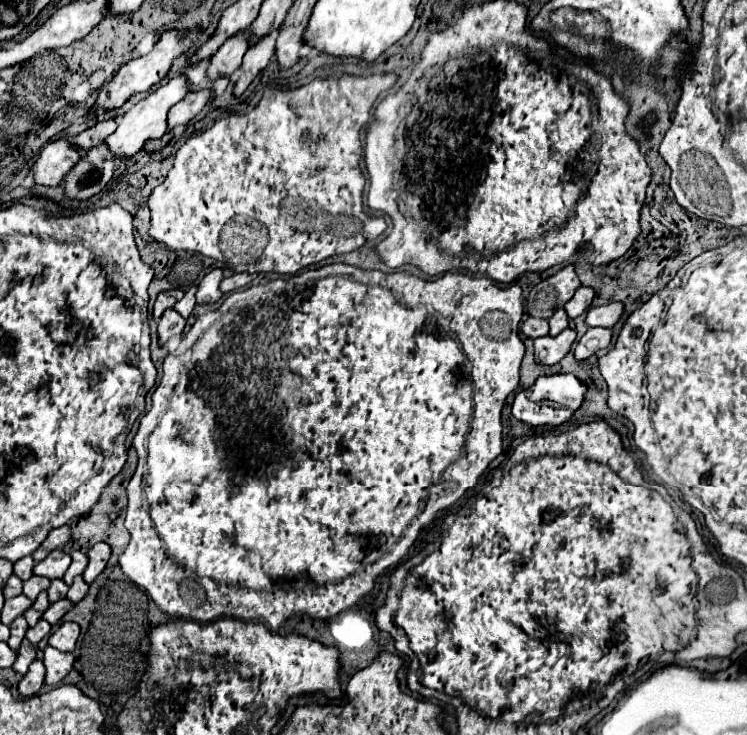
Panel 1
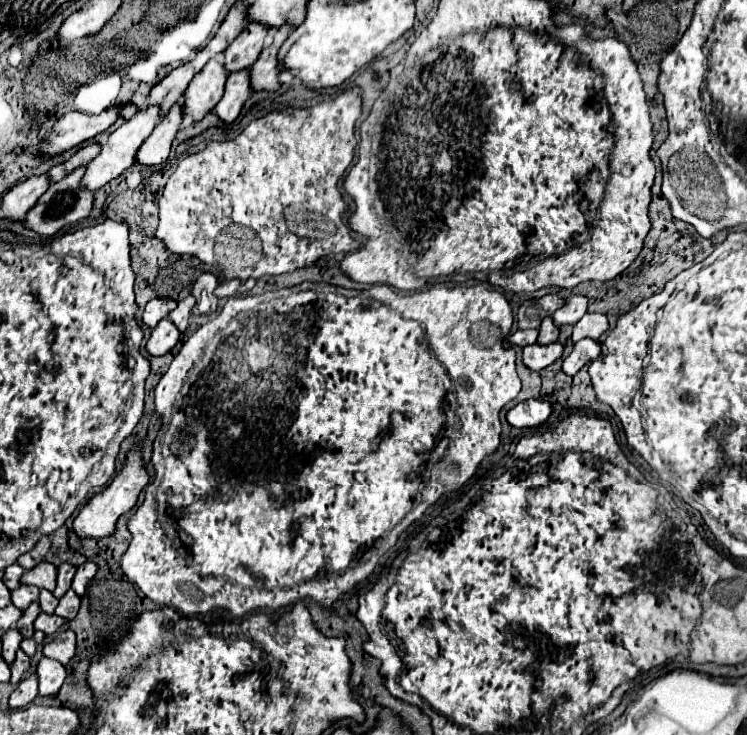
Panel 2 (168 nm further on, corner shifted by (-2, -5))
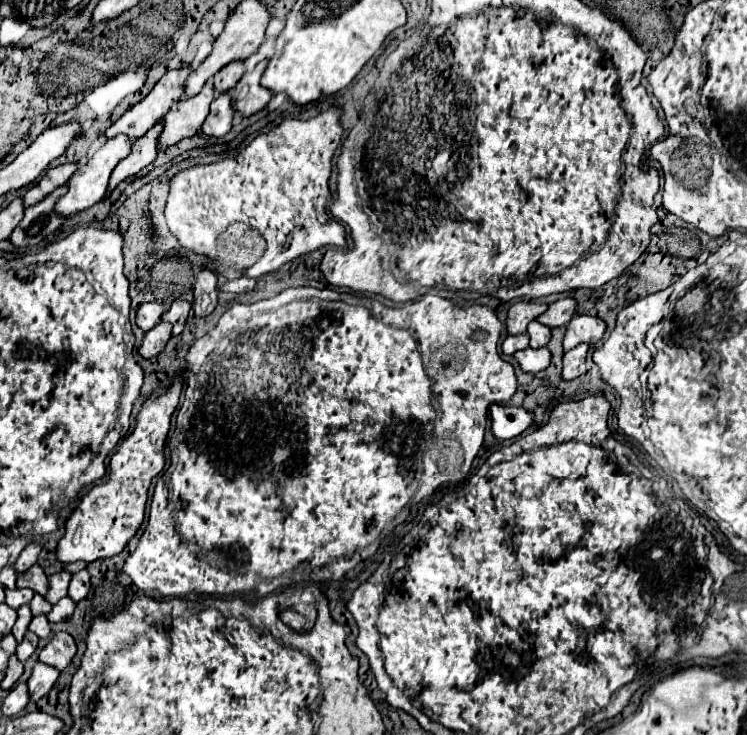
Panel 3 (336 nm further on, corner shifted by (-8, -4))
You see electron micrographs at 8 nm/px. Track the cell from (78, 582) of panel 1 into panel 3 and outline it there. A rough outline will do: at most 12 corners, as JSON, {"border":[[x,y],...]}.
{"border":[[64,597],[46,615],[50,623],[64,621],[74,613],[74,603]]}

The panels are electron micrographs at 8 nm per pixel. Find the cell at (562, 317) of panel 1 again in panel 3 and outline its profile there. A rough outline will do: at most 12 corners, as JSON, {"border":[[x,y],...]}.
{"border":[[532,321],[526,333],[532,349],[546,347],[550,329]]}

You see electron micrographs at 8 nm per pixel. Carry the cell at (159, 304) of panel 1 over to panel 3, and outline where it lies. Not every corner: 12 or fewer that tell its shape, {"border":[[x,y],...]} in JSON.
{"border":[[142,303],[136,311],[136,325],[150,331],[168,305]]}

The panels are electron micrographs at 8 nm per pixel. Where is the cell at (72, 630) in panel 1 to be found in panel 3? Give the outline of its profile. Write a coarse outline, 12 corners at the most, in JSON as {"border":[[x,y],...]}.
{"border":[[54,633],[40,661],[62,671],[76,653],[68,633]]}

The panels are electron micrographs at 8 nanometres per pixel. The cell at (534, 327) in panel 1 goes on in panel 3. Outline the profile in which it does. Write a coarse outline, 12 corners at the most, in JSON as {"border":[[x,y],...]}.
{"border":[[508,335],[502,353],[512,355],[528,347],[528,335]]}

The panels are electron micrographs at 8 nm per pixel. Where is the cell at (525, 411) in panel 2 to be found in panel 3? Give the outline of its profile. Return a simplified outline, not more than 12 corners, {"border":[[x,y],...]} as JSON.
{"border":[[492,405],[492,435],[514,439],[532,425],[524,407]]}

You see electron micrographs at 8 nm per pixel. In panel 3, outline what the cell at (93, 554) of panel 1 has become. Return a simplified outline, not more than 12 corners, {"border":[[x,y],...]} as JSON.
{"border":[[86,569],[72,575],[68,597],[74,603],[86,597],[90,575]]}

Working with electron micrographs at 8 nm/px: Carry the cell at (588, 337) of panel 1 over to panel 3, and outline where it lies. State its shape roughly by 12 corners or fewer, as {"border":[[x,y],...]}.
{"border":[[588,345],[564,353],[562,379],[572,381],[586,371]]}

